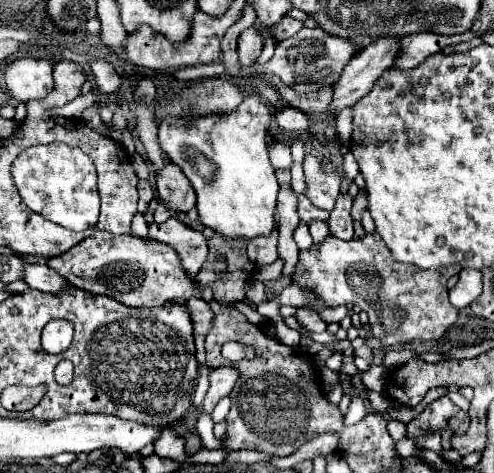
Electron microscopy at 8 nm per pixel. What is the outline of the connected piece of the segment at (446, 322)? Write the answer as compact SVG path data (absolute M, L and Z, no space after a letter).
M377 233L351 241L327 235L323 243L313 243L299 253L291 281L311 289L327 307L359 305L359 309L369 315L373 337L377 337L383 347L395 347L413 339L441 339L455 323L457 309L449 303L447 279L459 271L459 265L417 269L415 265L399 263Z

